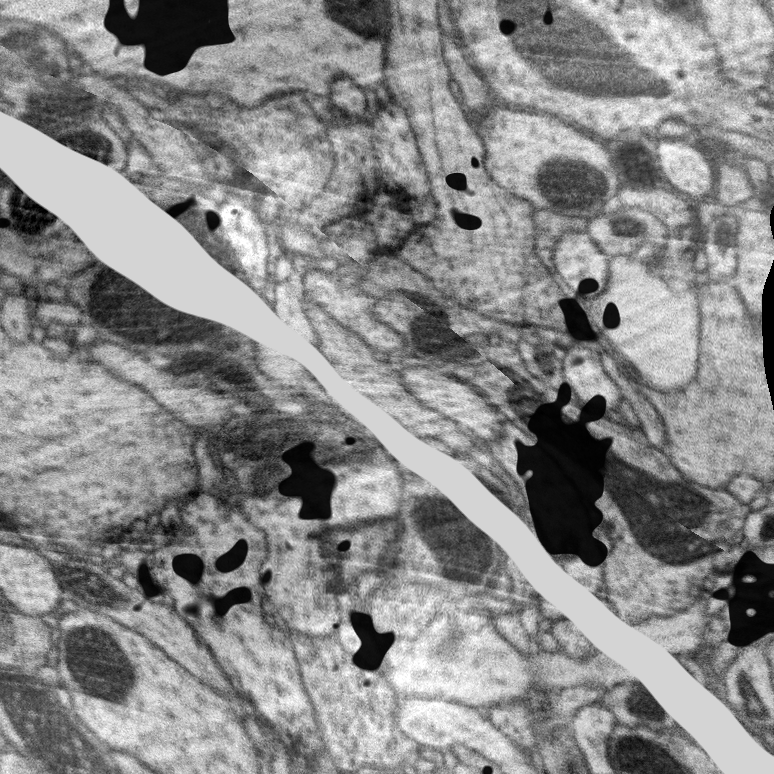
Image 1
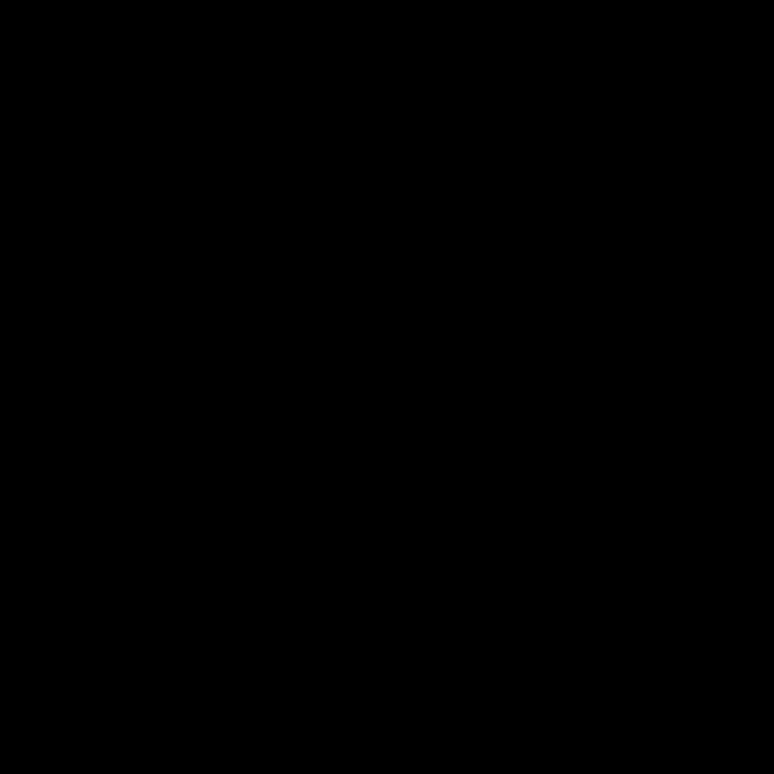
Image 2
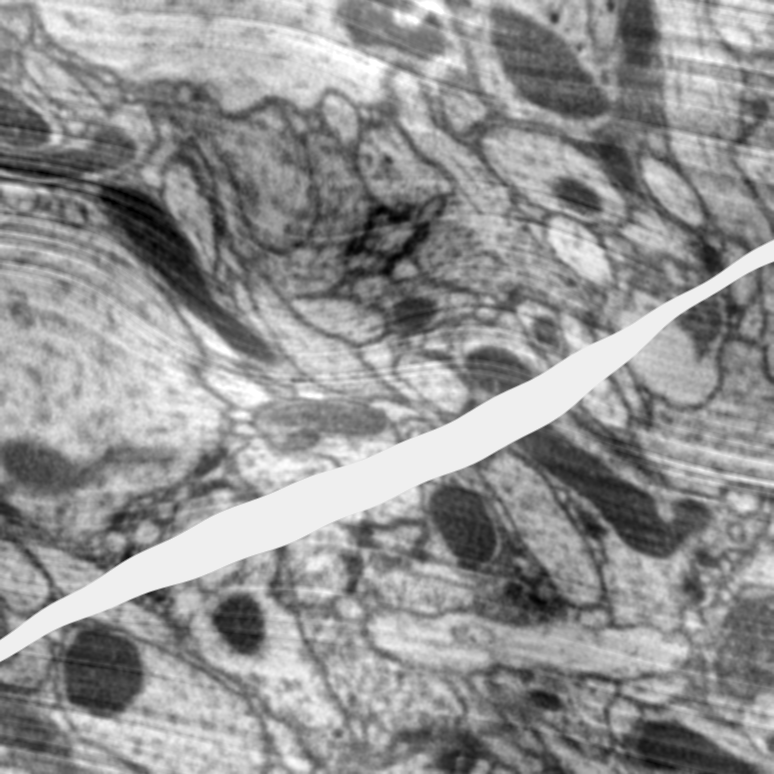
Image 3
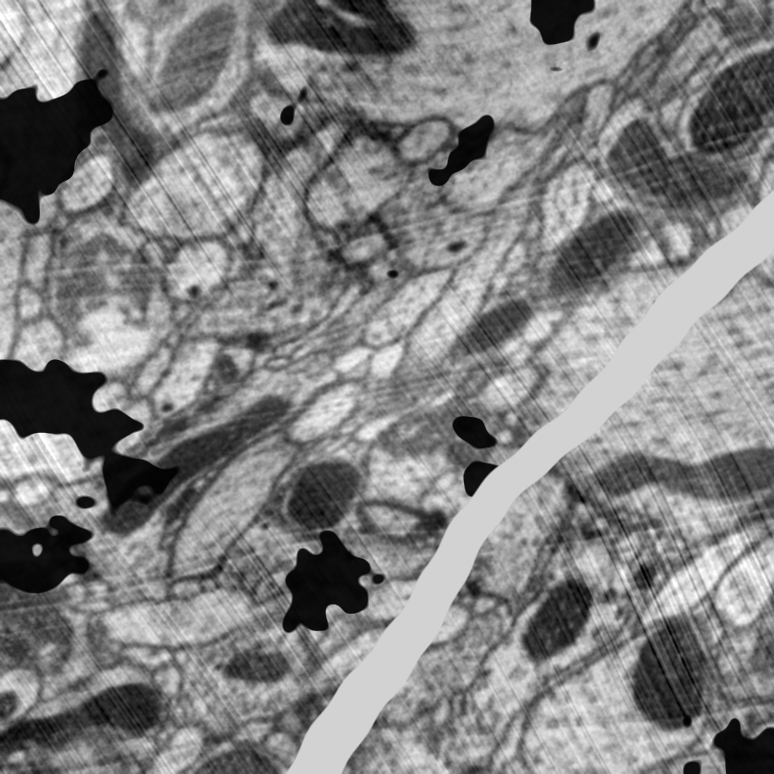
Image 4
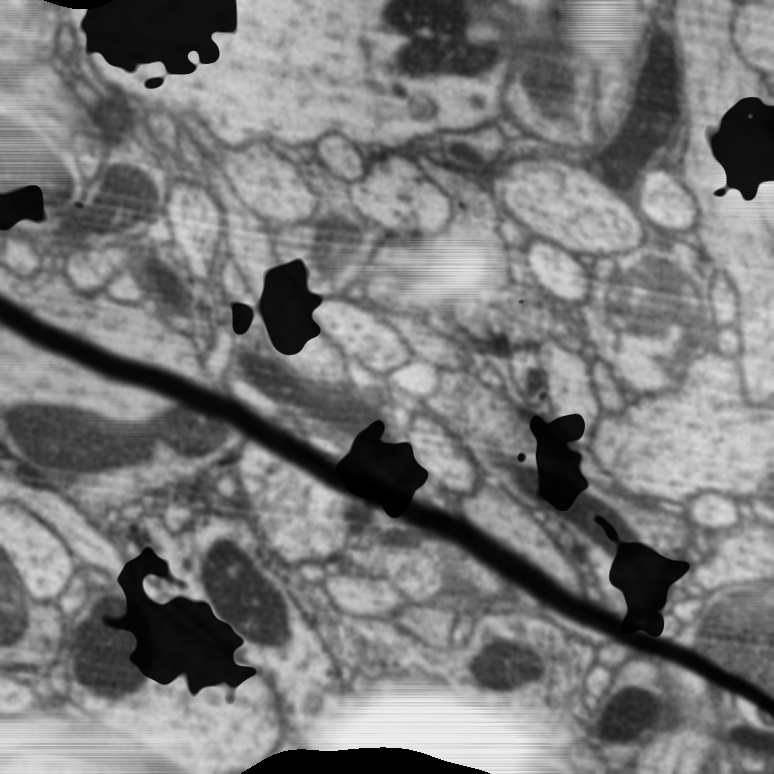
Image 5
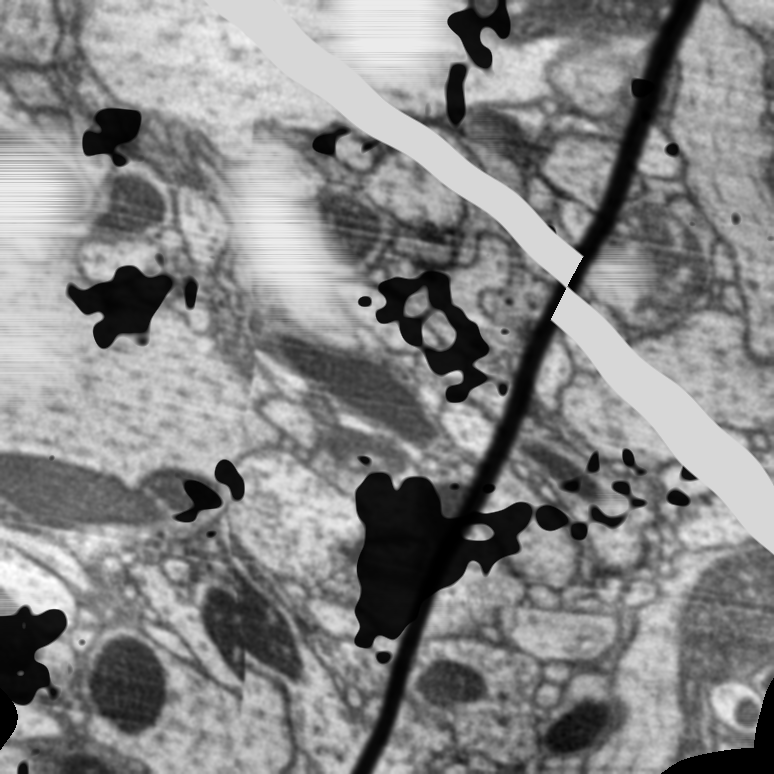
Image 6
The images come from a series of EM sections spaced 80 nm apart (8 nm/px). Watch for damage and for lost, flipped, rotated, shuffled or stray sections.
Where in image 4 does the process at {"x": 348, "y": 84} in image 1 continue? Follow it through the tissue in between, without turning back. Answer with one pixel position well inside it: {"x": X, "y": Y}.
{"x": 427, "y": 137}

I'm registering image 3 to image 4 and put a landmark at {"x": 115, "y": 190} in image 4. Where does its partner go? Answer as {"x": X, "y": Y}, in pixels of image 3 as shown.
{"x": 642, "y": 191}

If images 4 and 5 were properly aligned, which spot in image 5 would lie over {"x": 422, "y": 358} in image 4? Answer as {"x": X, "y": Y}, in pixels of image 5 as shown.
{"x": 332, "y": 394}

